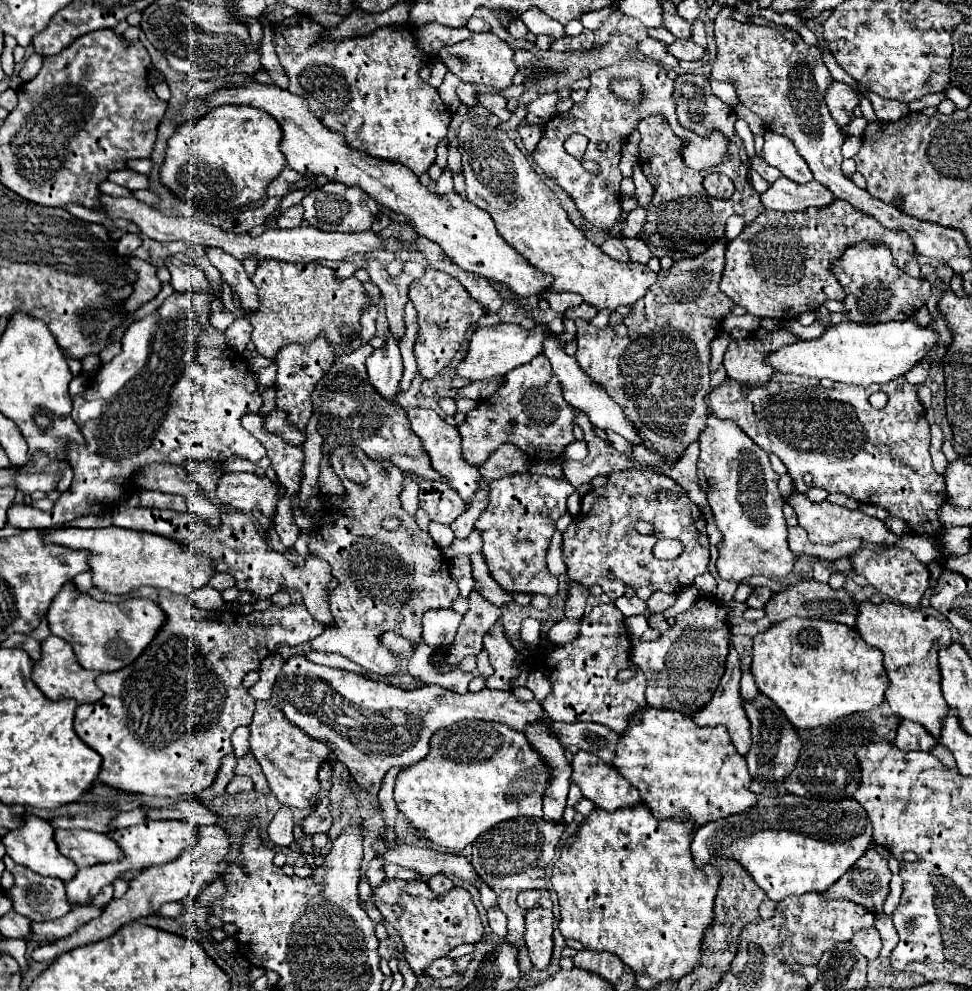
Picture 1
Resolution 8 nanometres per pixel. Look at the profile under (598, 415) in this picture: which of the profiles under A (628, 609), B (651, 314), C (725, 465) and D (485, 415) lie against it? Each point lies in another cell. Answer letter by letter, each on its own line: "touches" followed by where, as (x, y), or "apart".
A: apart
B: touches (611, 398)
C: apart
D: touches (557, 379)

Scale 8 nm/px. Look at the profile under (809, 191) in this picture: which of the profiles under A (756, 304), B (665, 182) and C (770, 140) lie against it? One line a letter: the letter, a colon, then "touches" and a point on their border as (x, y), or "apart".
A: touches (799, 209)
B: touches (761, 202)
C: touches (796, 181)

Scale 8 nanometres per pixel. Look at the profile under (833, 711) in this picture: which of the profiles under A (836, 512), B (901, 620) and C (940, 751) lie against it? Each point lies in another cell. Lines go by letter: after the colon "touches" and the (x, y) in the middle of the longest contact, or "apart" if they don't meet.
A: apart
B: touches (883, 659)
C: apart

